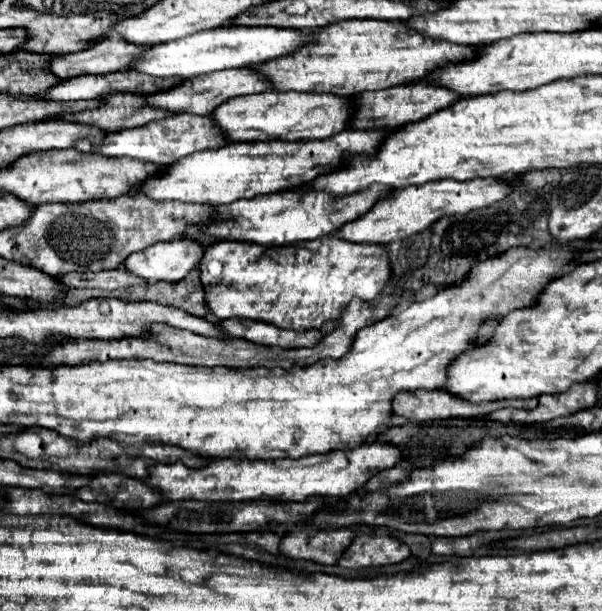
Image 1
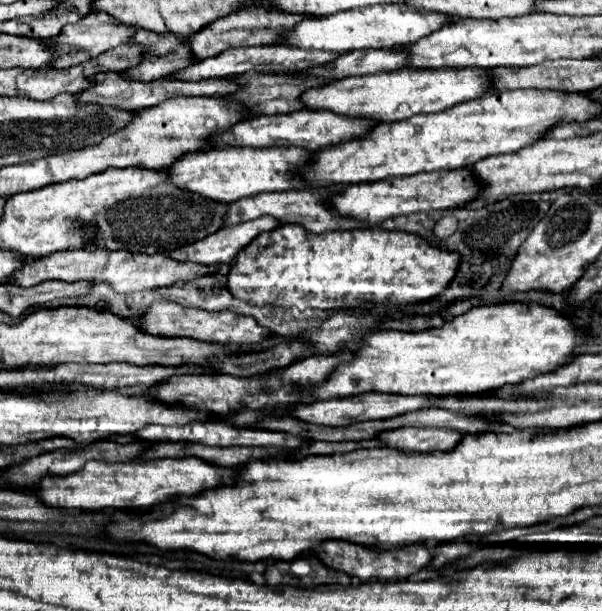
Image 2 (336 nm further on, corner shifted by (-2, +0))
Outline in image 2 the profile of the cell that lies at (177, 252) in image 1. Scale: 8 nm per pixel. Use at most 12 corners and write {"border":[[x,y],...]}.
{"border":[[260,216],[172,252],[174,260],[228,264],[258,234],[282,226]]}

